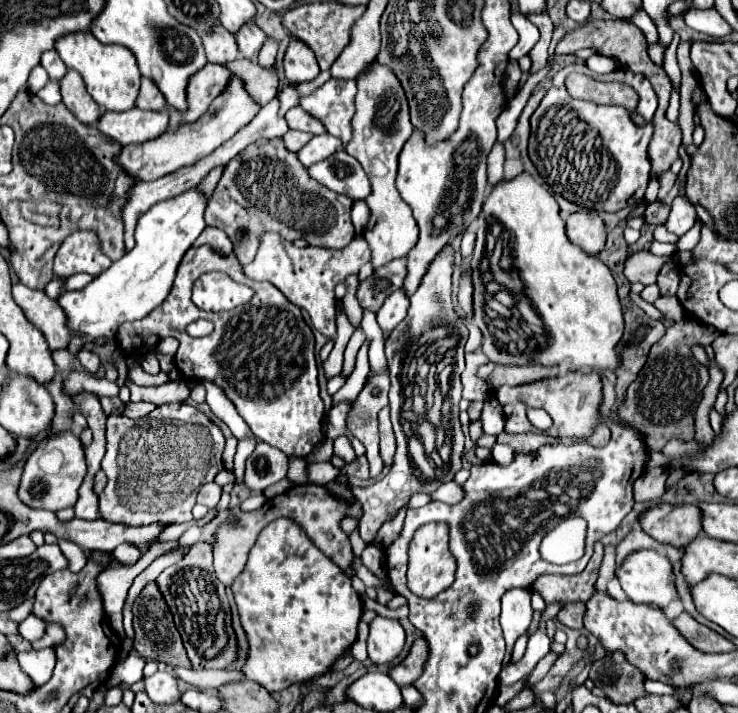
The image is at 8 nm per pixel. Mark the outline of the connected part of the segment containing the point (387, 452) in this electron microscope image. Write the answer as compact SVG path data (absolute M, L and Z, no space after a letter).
M384 407L378 413L378 423L380 423L380 455L382 455L382 461L386 465L390 465L394 461L394 453L396 453L396 437L394 437L392 423L388 417L388 407Z

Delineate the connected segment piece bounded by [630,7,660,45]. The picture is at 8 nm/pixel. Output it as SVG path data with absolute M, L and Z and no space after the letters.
M642 7L634 11L634 15L630 17L630 21L632 21L634 25L638 25L638 27L644 31L644 35L646 35L646 39L648 39L650 45L656 45L656 43L660 41L658 31L656 31L656 25L652 23L652 19L648 17L648 13L646 13Z

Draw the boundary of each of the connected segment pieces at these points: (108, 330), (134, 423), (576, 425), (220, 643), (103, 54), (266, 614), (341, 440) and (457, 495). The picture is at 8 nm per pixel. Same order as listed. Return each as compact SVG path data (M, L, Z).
M198 187L180 193L174 199L156 203L138 219L134 235L136 245L132 251L126 251L118 261L114 261L84 289L64 291L58 297L60 307L68 315L70 327L86 335L82 339L84 343L90 343L102 335L114 337L124 321L136 321L146 317L154 307L158 307L166 299L168 291L172 289L176 267L182 255L190 249L190 245L206 227L206 205L208 197Z
M186 403L160 405L140 419L108 415L106 455L102 459L108 485L100 495L102 517L128 527L192 521L198 489L206 481L214 481L220 467L224 469L222 451L224 435L220 427Z
M566 373L562 377L552 377L544 381L536 381L530 385L520 387L500 387L494 397L504 409L506 415L506 433L518 435L518 433L530 433L536 431L536 427L528 421L526 411L530 407L540 407L550 413L554 425L548 429L548 435L564 439L564 437L576 437L586 439L594 433L594 429L602 423L600 421L600 405L602 405L602 381L596 373Z
M196 543L176 565L164 569L156 585L168 603L176 629L182 635L186 653L194 669L226 669L238 659L238 641L232 629L232 613L226 587L212 571L212 549L208 543Z
M70 33L56 41L56 51L68 69L76 69L84 77L88 93L100 107L106 111L128 111L136 105L142 75L128 47L104 45L92 33Z
M278 517L260 531L256 545L250 551L244 573L232 583L238 603L240 621L248 635L250 651L242 671L250 681L260 683L270 693L288 687L290 683L304 683L328 671L332 661L356 641L358 623L362 617L362 599L352 589L350 579L324 553L320 553L306 531L290 517Z
M342 435L342 437L338 437L334 441L334 455L340 457L340 459L344 459L346 463L352 463L356 459L356 453L354 453L354 449L352 449L352 445L350 445L350 441L348 441L346 435Z
M454 481L442 483L442 485L438 487L438 491L432 493L432 499L434 499L434 501L442 501L442 503L448 503L448 505L456 505L456 503L460 503L464 497L466 497L464 487L462 487L460 483L454 483Z

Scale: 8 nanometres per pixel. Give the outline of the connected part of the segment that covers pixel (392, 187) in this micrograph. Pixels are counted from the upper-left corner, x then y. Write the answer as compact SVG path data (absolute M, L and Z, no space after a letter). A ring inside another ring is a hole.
M374 63L374 67L368 73L358 75L356 81L356 115L352 119L354 137L348 143L346 151L360 161L372 185L372 193L366 197L366 205L370 207L370 221L366 225L364 237L372 249L372 267L378 269L398 257L406 257L406 253L418 241L418 227L412 211L396 191L398 153L402 143L412 133L412 123L408 117L404 89L400 87L400 81L392 75L392 71L388 71L388 67Z

